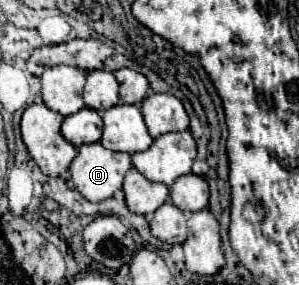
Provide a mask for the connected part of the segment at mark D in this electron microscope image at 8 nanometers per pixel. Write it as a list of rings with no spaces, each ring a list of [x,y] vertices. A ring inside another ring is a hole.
[[[89,143],[79,147],[79,155],[73,159],[69,171],[75,189],[91,203],[99,203],[123,187],[129,169],[129,153],[117,153],[105,149],[101,143]]]

